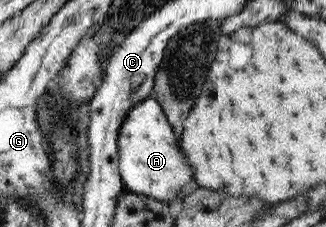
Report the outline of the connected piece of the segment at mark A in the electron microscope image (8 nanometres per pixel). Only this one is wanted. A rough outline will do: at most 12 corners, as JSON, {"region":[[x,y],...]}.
{"region":[[155,98],[117,132],[122,187],[166,204],[191,165]]}

